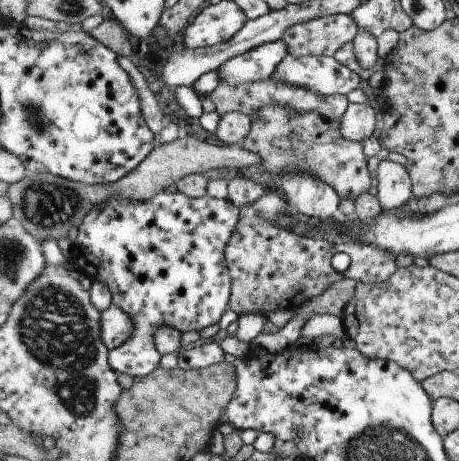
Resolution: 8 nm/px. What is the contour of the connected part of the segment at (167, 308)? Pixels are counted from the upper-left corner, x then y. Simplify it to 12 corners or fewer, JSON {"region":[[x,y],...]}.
{"region":[[111,199],[71,264],[135,333],[114,371],[161,366],[159,327],[223,325],[239,207]]}

